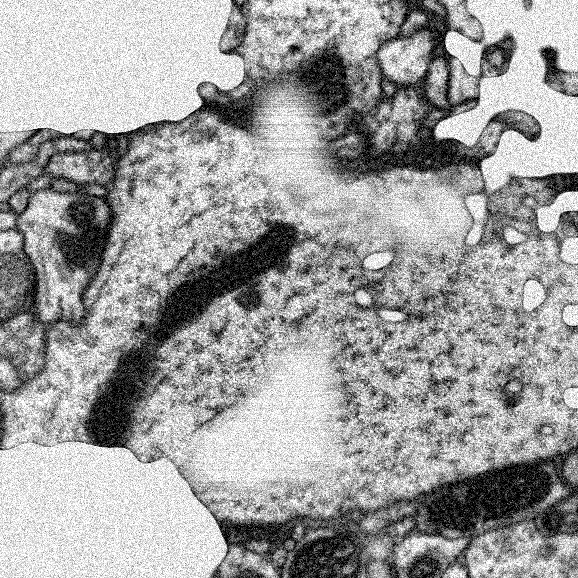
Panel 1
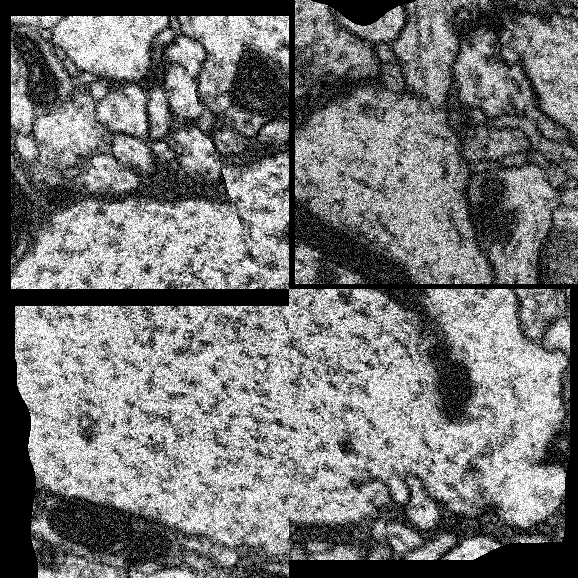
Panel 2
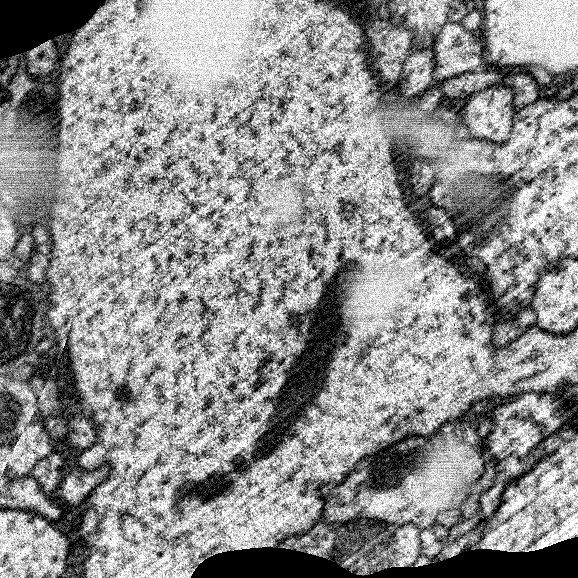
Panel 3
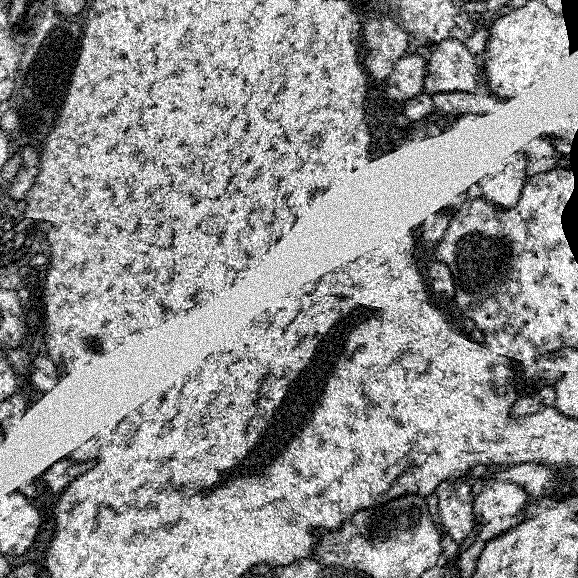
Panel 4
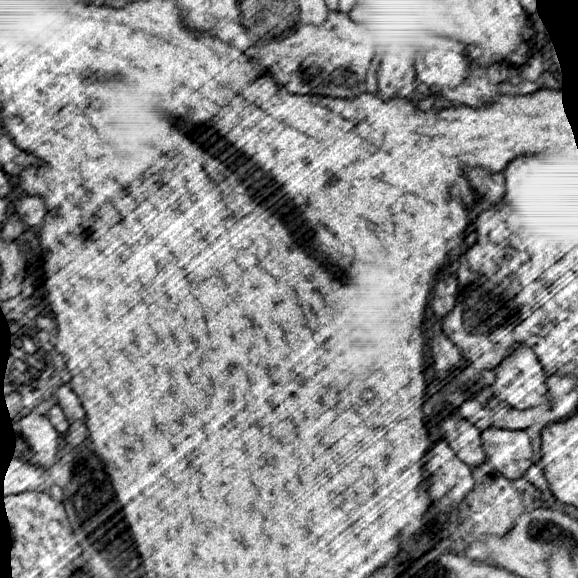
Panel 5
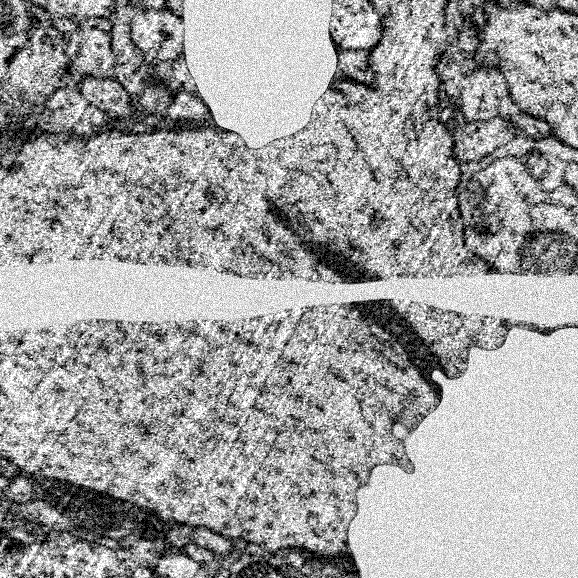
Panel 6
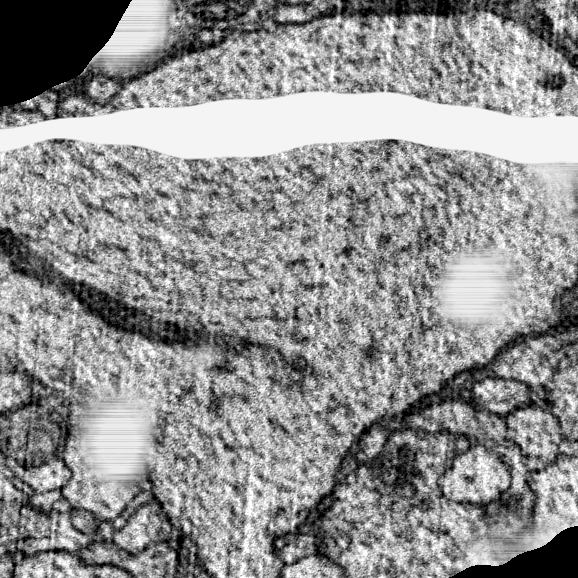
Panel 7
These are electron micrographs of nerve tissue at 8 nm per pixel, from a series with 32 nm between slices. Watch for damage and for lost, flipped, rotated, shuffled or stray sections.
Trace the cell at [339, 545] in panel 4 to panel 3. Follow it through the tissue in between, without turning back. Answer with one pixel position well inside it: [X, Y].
[405, 483]

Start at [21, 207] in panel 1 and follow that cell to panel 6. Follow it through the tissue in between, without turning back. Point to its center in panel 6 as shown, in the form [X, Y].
[537, 165]

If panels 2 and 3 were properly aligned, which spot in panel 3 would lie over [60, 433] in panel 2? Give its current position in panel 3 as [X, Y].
[118, 82]

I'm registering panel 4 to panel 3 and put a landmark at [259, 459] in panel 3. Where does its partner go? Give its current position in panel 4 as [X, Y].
[246, 474]

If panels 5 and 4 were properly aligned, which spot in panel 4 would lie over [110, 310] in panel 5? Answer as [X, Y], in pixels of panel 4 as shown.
[106, 267]

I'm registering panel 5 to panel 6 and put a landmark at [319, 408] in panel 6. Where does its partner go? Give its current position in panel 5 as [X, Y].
[169, 251]

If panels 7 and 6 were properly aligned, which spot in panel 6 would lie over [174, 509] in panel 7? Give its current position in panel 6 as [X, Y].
[446, 149]

